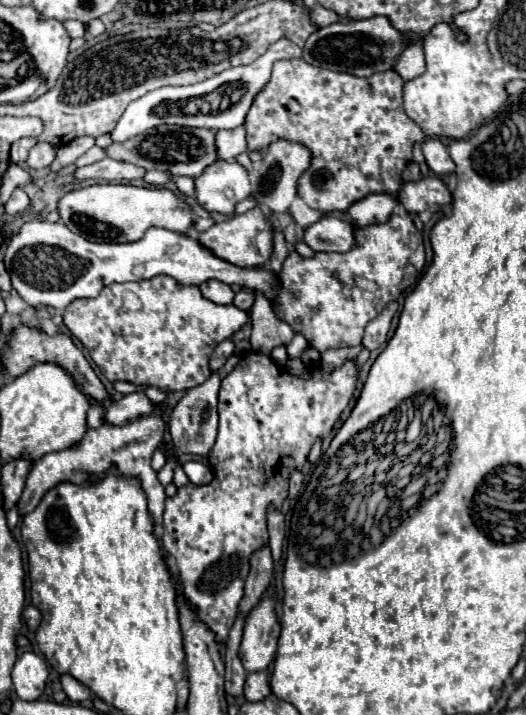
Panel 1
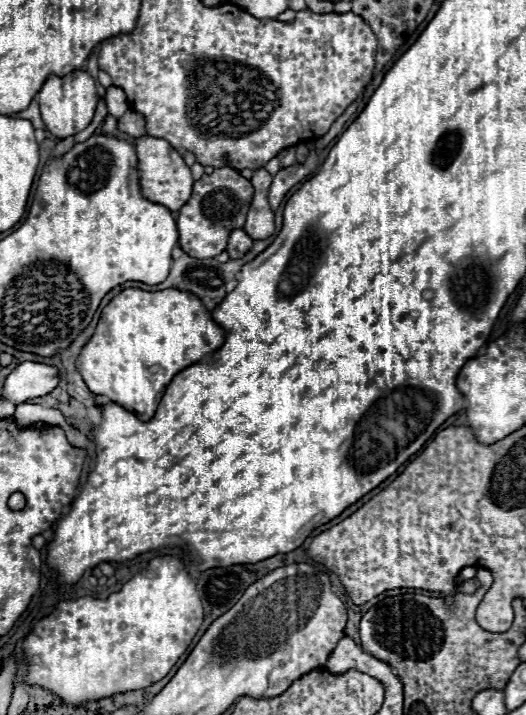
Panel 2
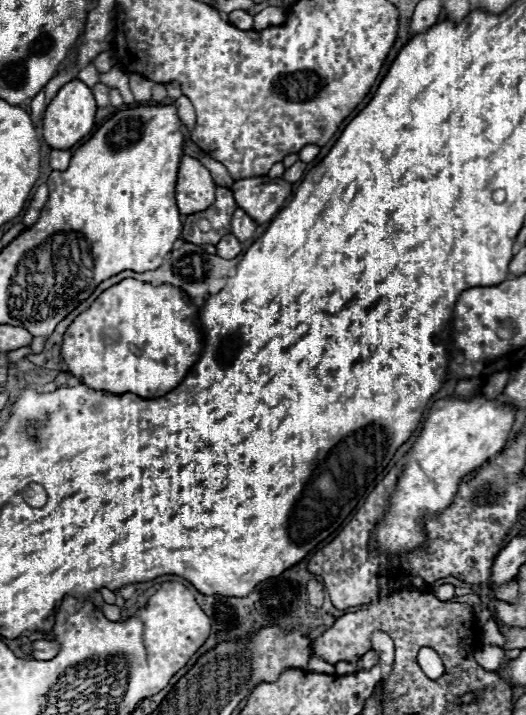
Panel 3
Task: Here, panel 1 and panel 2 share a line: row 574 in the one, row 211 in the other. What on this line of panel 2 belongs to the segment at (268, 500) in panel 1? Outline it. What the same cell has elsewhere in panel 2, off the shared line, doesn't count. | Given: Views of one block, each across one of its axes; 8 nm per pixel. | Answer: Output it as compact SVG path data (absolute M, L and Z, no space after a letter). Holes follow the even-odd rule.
M216 168L212 174L202 174L200 180L194 182L192 198L178 212L178 232L180 246L192 258L214 258L226 248L226 240L232 230L244 226L246 212L250 208L254 196L254 188L250 180L242 178L232 168Z

